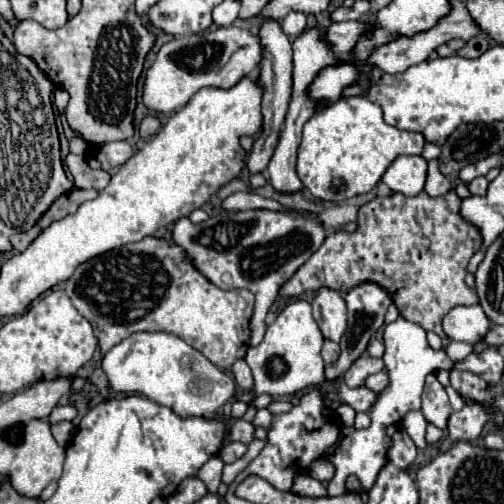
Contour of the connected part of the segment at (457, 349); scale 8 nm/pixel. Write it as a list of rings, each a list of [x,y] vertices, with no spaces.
[[[453,341],[449,343],[447,347],[447,355],[453,359],[453,361],[463,361],[467,355],[473,353],[473,345],[469,343],[461,343],[461,341]]]

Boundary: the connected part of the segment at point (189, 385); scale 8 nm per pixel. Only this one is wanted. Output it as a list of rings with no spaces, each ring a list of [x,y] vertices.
[[[133,333],[105,353],[101,367],[115,393],[143,395],[159,405],[171,407],[181,417],[213,417],[235,393],[233,377],[217,369],[197,349],[173,333]]]

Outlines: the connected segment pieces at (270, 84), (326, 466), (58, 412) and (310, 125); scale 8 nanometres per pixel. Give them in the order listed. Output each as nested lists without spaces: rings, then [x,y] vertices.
[[[269,21],[261,27],[259,31],[261,37],[261,45],[263,45],[263,61],[261,61],[261,71],[259,71],[259,83],[265,87],[263,93],[263,129],[259,139],[253,145],[253,151],[249,155],[247,161],[247,169],[249,173],[263,173],[273,157],[273,151],[277,147],[277,139],[279,139],[279,131],[283,125],[283,119],[287,115],[287,107],[291,101],[291,43],[287,39],[287,35],[281,31],[279,21]]]
[[[317,459],[317,461],[313,461],[311,467],[309,467],[309,475],[311,475],[313,479],[321,481],[321,483],[327,483],[327,481],[333,477],[333,471],[335,471],[335,467],[333,467],[327,459]]]
[[[59,405],[53,409],[49,415],[49,423],[63,423],[63,421],[73,421],[77,417],[77,407],[73,405]]]
[[[341,97],[319,109],[303,127],[297,175],[317,199],[345,201],[369,193],[399,155],[421,155],[425,139],[421,133],[399,131],[383,121],[383,111],[367,97]]]

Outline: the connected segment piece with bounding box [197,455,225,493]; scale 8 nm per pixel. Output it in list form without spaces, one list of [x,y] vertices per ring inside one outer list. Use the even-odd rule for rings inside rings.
[[[215,455],[213,459],[209,459],[203,467],[201,467],[201,471],[197,473],[197,477],[207,485],[207,489],[211,491],[211,493],[217,493],[217,487],[219,487],[219,483],[221,483],[221,469],[223,469],[223,459],[219,457],[219,455]]]

